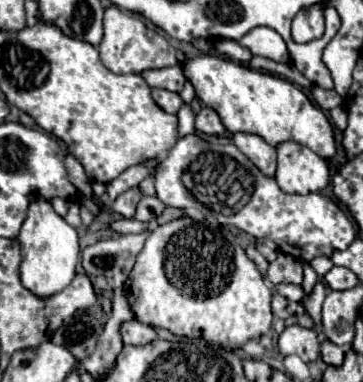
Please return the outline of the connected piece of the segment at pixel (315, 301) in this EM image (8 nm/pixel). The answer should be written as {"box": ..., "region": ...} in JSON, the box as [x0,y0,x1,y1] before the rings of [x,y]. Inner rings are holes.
{"box":[303,280,327,344],"region":[[[317,280],[315,286],[313,286],[313,290],[303,298],[303,306],[307,308],[307,314],[309,314],[309,316],[313,318],[313,322],[315,322],[313,330],[315,330],[317,340],[319,340],[321,344],[327,340],[325,334],[323,334],[323,326],[321,326],[321,308],[323,308],[325,296],[327,296],[327,286],[325,286],[323,280]]]}

